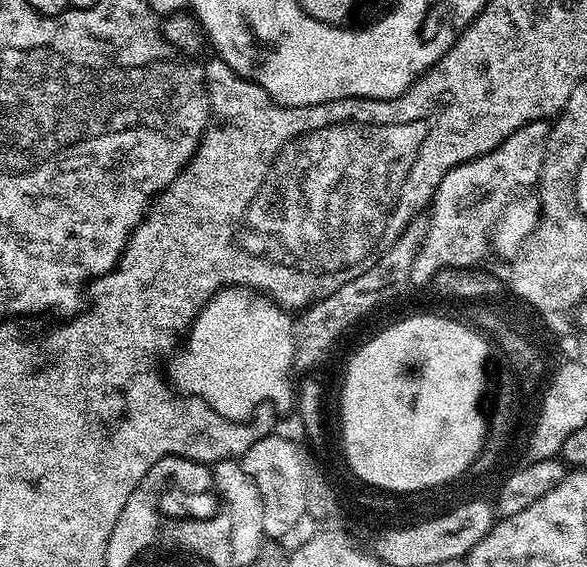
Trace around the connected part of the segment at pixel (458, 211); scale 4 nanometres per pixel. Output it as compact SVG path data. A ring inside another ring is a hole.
M546 119L526 123L509 133L497 149L445 173L431 201L425 241L413 261L412 284L430 284L434 275L446 267L473 267L483 263L482 259L491 251L491 232L509 197L522 192L519 191L522 187L533 186L539 175L544 174L545 145L550 132L551 123Z

